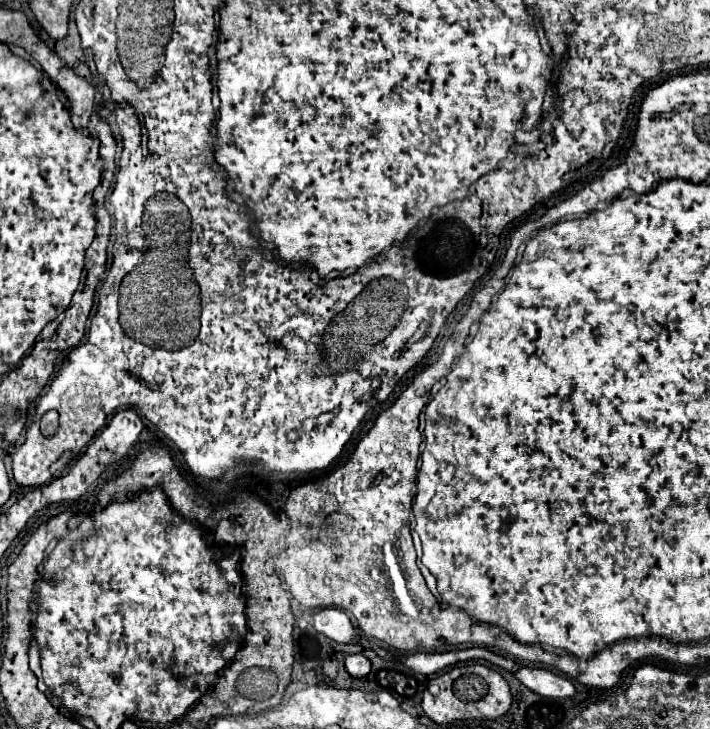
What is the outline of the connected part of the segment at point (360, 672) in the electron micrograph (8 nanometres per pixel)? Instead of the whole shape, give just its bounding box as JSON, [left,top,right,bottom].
[345,654,371,678]

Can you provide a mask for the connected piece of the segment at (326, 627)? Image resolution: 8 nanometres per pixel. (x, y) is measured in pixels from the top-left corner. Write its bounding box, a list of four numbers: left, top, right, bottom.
[315,608,357,644]

